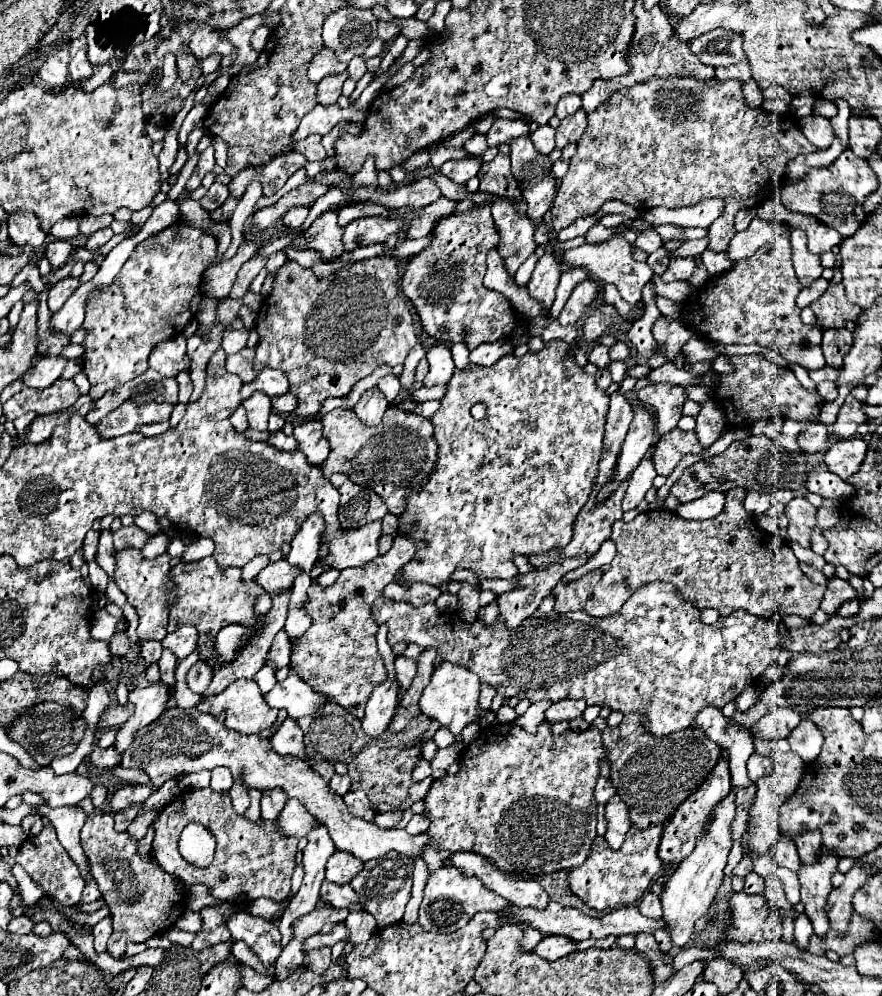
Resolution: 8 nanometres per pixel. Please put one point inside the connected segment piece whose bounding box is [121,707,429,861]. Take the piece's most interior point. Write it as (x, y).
(180, 741)

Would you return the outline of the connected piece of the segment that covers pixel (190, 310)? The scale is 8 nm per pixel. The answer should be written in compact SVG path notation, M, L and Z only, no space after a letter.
M177 221L159 235L153 235L145 241L141 241L123 269L115 275L111 287L99 289L89 295L87 307L85 307L85 353L81 357L83 371L87 373L91 381L89 397L101 399L107 391L115 389L117 385L123 385L141 373L149 369L149 353L153 347L165 339L171 339L173 335L179 335L183 327L189 323L189 319L195 317L199 303L203 299L201 295L201 275L211 265L211 261L217 257L217 239L203 229L191 227L187 221Z

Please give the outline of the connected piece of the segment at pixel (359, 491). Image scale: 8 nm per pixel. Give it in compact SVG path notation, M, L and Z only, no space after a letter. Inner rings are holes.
M335 473L329 477L329 483L341 493L339 503L339 523L341 529L359 529L371 521L383 519L389 511L383 499L357 483L353 483L347 475Z

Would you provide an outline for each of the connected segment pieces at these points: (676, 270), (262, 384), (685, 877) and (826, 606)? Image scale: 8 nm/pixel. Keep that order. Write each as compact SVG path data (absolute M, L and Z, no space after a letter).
M673 257L669 263L669 269L661 275L663 281L687 281L689 275L695 271L695 259L693 257Z
M263 369L255 381L245 383L241 389L241 397L249 397L255 391L263 391L269 397L279 397L289 391L289 381L287 375L281 369Z
M731 789L727 799L721 799L721 803L717 803L717 807L713 809L711 821L701 839L697 841L693 853L681 861L677 871L665 883L665 893L661 895L663 917L665 923L671 927L669 935L675 947L683 947L689 941L689 937L693 935L693 923L707 913L707 909L717 897L717 889L725 877L723 869L727 865L727 855L733 847L733 837L731 837L733 819L735 819L735 797Z
M831 577L825 597L821 601L821 609L829 617L833 617L833 615L837 615L837 607L841 607L841 603L847 603L849 599L855 599L855 597L857 597L857 593L847 581L843 581L839 577Z

